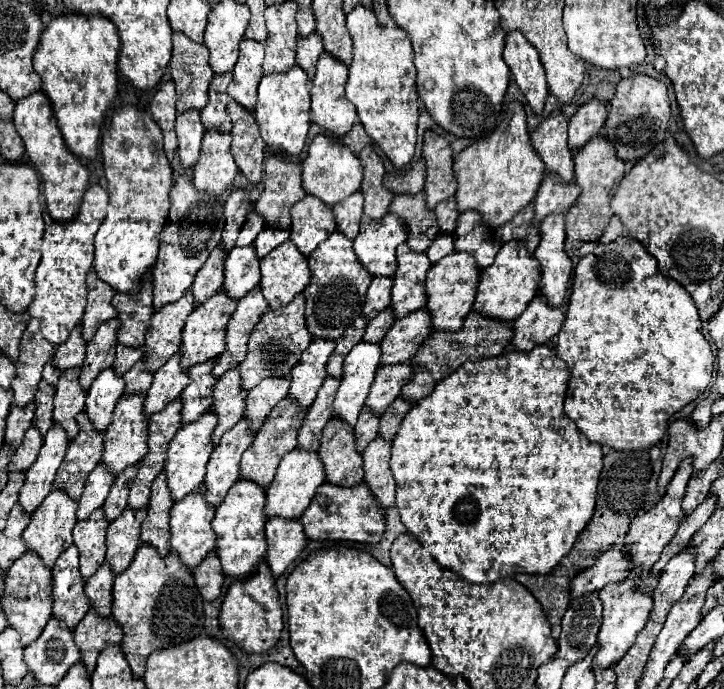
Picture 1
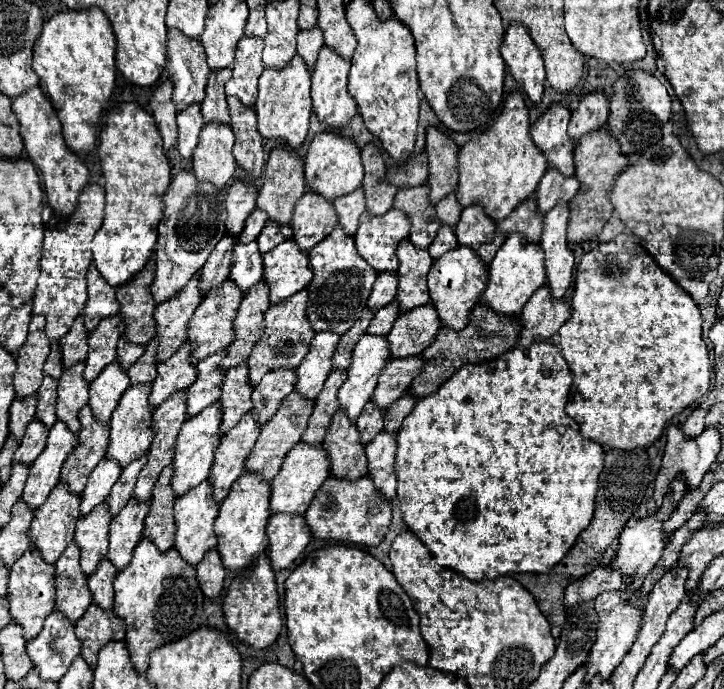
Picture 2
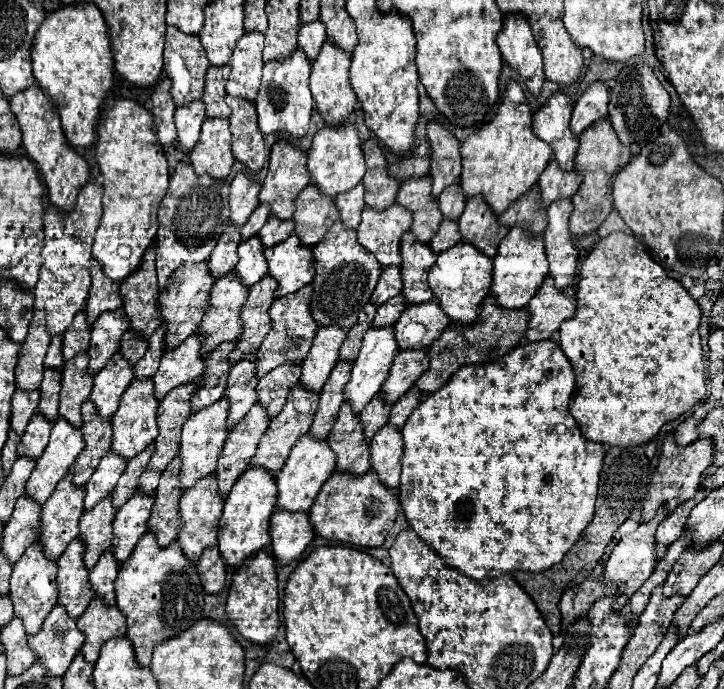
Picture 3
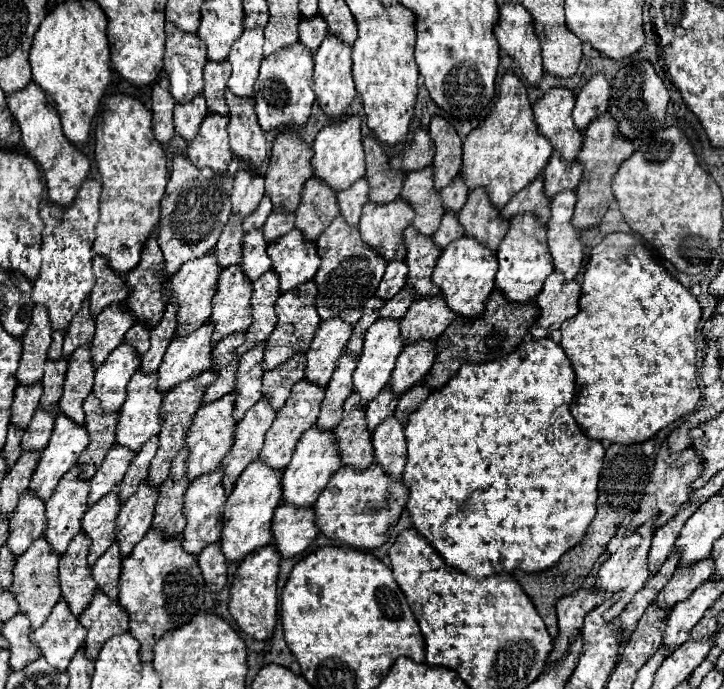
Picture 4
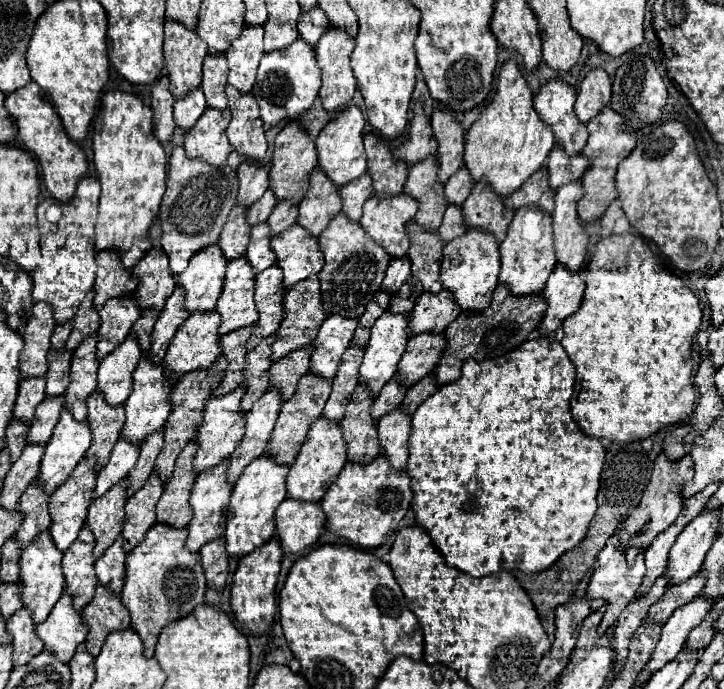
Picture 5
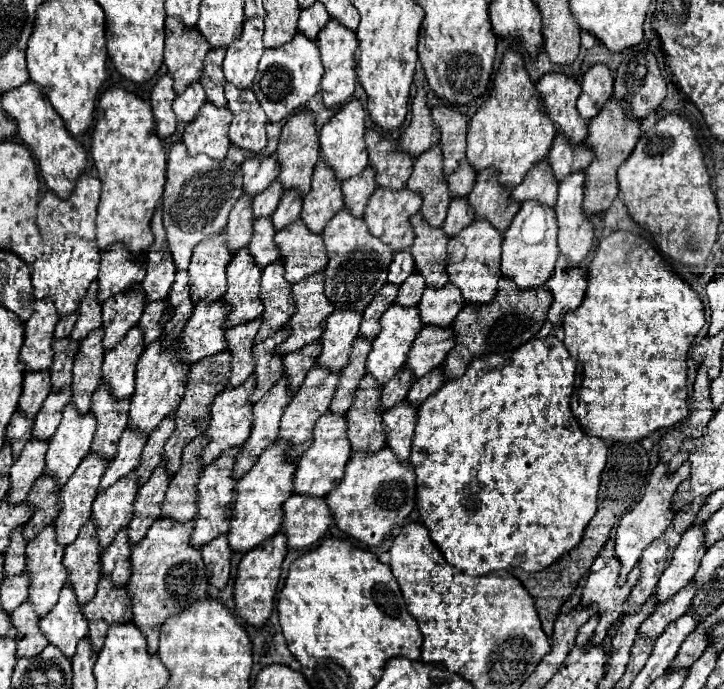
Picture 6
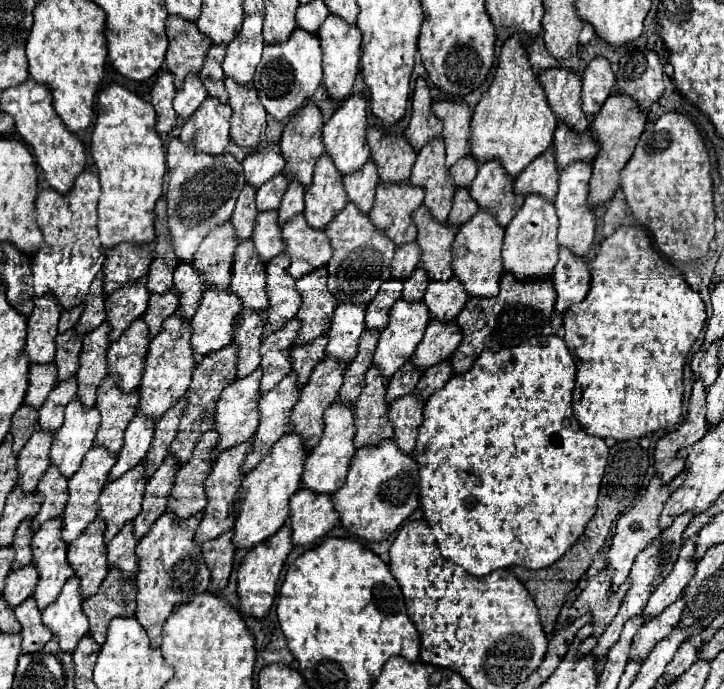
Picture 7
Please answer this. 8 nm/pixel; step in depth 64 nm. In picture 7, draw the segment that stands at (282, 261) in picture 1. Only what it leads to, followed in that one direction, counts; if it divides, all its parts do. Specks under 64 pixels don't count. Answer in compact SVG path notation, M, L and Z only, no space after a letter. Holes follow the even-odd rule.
M302 212L282 226L282 236L286 240L286 252L290 254L288 272L294 280L324 266L332 256L332 244L326 232L312 228Z

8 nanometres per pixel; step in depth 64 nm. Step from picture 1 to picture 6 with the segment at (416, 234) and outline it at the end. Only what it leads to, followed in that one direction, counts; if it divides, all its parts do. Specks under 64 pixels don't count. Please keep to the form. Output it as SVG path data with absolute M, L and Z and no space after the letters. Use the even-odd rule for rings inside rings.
M436 144L422 152L414 162L414 172L406 184L410 190L422 194L422 214L424 220L438 228L446 214L448 204L452 200L450 188L446 184L446 176L442 172L442 146Z

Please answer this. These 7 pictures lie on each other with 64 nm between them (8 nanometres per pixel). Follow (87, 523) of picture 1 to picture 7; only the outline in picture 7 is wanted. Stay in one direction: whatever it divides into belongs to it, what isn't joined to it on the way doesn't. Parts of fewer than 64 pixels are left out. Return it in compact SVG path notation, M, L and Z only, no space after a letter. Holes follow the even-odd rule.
M138 464L138 468L132 468L126 476L104 486L98 516L106 522L106 542L110 542L130 518L138 516L146 482L144 468Z

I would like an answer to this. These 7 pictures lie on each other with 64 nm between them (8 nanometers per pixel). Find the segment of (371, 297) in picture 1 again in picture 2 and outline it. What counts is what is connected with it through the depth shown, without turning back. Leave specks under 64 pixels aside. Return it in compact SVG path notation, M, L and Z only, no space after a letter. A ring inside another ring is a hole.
M380 272L380 276L374 282L372 294L368 298L368 308L372 312L378 312L382 306L386 306L390 300L396 298L396 292L398 292L396 272Z

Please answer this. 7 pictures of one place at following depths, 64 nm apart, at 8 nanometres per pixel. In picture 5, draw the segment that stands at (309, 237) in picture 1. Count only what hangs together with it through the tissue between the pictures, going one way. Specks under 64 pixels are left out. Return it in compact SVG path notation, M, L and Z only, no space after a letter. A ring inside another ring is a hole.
M316 166L310 174L308 194L300 202L298 224L318 236L340 210L340 188L332 184L332 180L322 172L320 166Z

